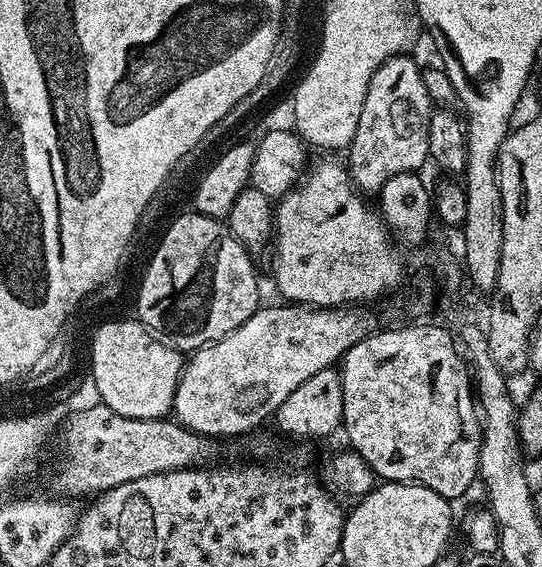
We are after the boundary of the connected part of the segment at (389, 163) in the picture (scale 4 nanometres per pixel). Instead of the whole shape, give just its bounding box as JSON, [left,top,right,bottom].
[345,55,433,195]

